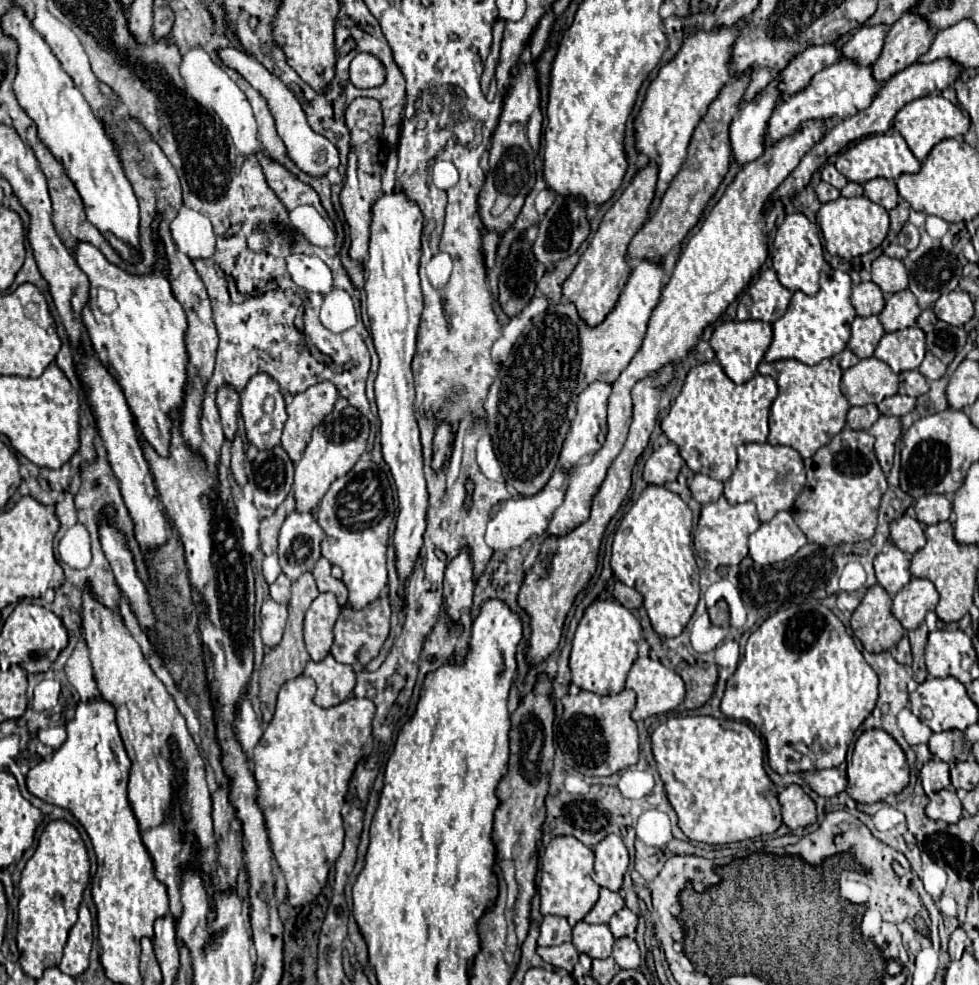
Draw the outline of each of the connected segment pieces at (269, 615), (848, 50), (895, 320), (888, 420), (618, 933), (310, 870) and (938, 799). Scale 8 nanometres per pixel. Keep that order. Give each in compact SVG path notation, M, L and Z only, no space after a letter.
M268 598L262 604L260 616L262 616L262 626L260 626L262 640L266 646L274 648L282 640L284 626L288 620L288 608L286 608L286 604L278 604L278 602Z
M864 24L842 46L844 58L852 58L860 64L874 64L874 60L878 60L878 56L882 52L888 30L890 30L890 26L886 26L886 24L876 24L876 26Z
M902 290L886 300L886 306L878 318L886 332L896 332L902 328L916 326L916 318L920 316L920 312L922 310L918 306L916 296L910 290Z
M880 416L878 422L868 430L874 438L876 438L876 456L878 462L884 470L884 474L890 472L892 468L892 458L894 458L894 448L896 448L896 440L902 434L902 426L900 426L900 418L898 416Z
M622 908L620 912L616 912L616 914L610 918L610 922L608 922L608 926L610 926L610 930L612 930L612 934L614 934L616 938L634 936L636 924L638 924L638 918L636 918L636 914L630 912L628 908Z
M296 676L282 684L274 718L264 730L256 750L258 806L266 820L272 852L284 870L292 906L312 902L326 884L328 872L344 846L342 804L356 764L372 738L374 702L348 698L342 704L320 708L314 704L316 684L310 676Z
M944 788L942 792L936 792L928 806L926 816L932 820L944 820L948 824L956 824L962 818L962 802L954 788Z

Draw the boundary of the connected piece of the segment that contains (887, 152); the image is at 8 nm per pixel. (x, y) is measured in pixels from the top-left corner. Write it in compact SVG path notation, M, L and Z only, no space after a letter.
M894 130L894 132L886 132L886 134L876 134L876 136L868 136L864 140L858 140L856 144L848 146L842 154L838 154L836 160L836 168L838 172L842 172L848 180L864 184L872 178L898 178L900 174L914 174L920 170L920 162L916 160L916 156L910 152L906 140Z

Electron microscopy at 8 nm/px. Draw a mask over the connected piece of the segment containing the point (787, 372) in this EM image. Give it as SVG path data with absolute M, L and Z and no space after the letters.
M826 358L814 366L806 366L798 360L760 362L758 372L768 374L778 382L778 396L770 408L770 444L792 446L802 458L810 458L844 428L850 404L840 392L842 370L832 360Z

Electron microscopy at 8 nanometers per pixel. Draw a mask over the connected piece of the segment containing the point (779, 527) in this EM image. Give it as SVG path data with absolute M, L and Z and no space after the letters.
M778 512L770 522L764 522L748 540L748 556L756 564L774 564L794 556L804 544L806 536L792 520L790 512Z

